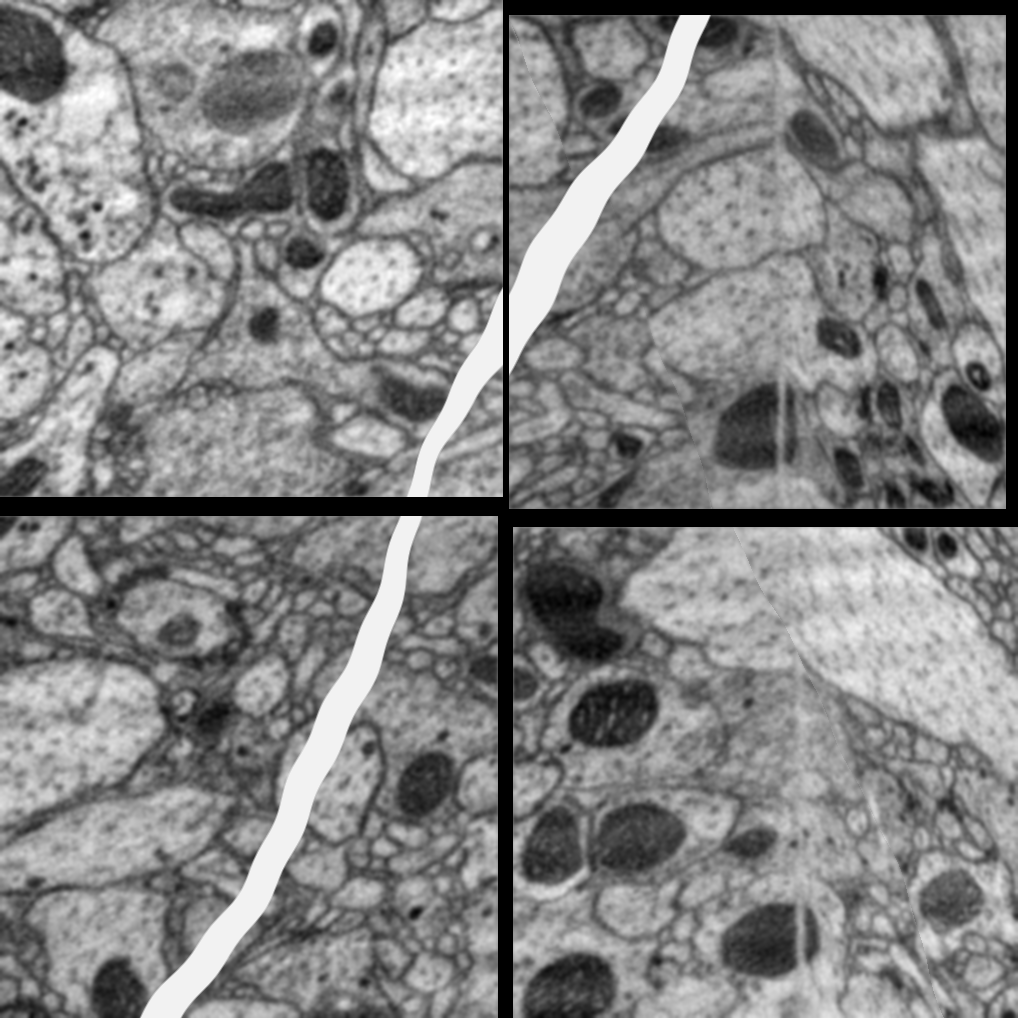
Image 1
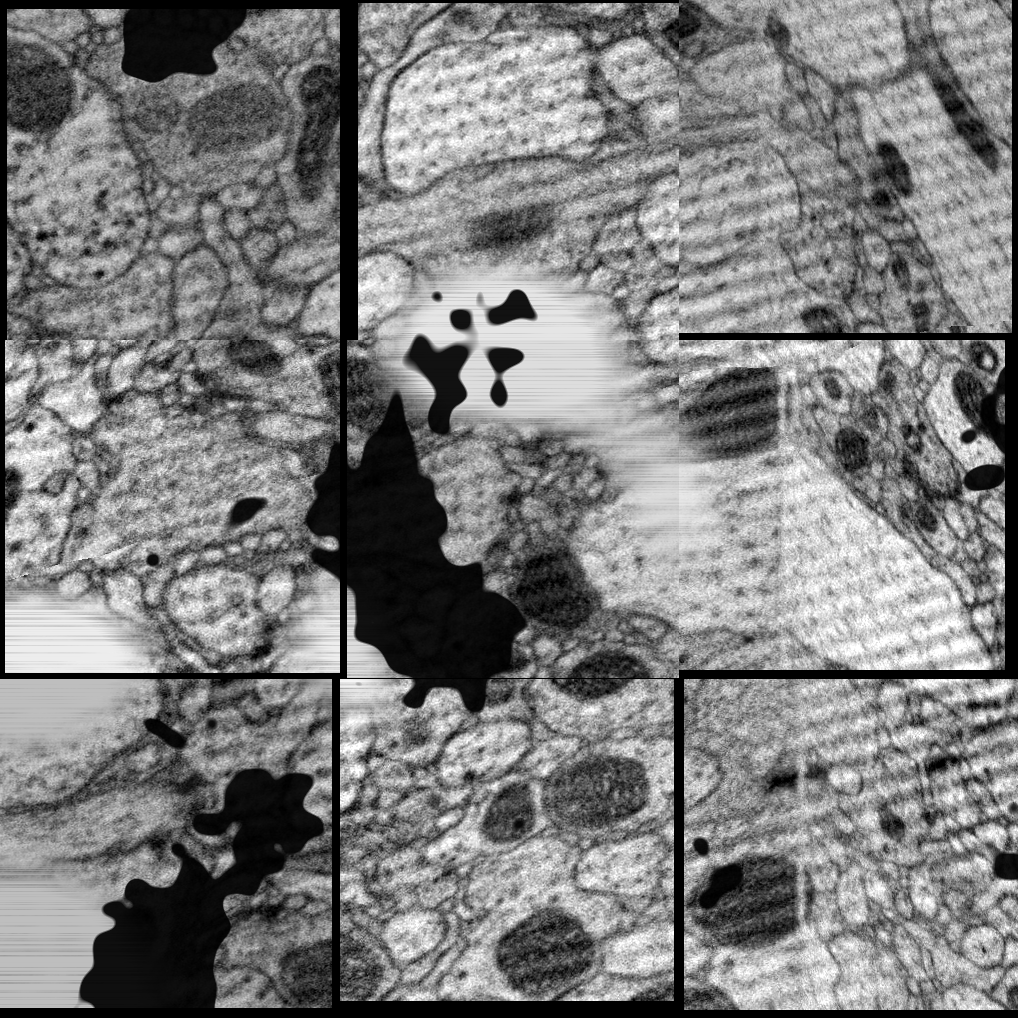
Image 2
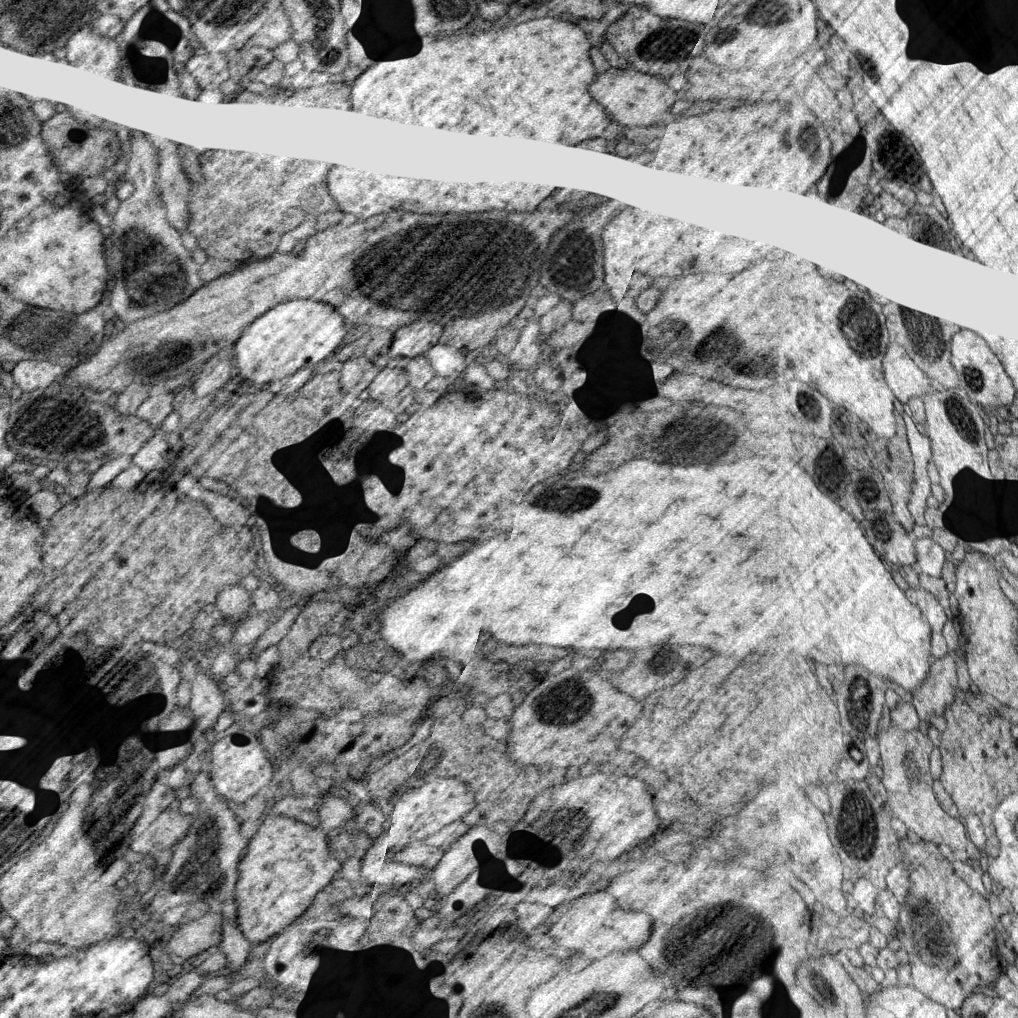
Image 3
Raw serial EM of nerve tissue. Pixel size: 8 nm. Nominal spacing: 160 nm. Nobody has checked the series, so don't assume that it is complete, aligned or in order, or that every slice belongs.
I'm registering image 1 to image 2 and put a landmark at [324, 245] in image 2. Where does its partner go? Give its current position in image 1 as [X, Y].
[319, 227]

